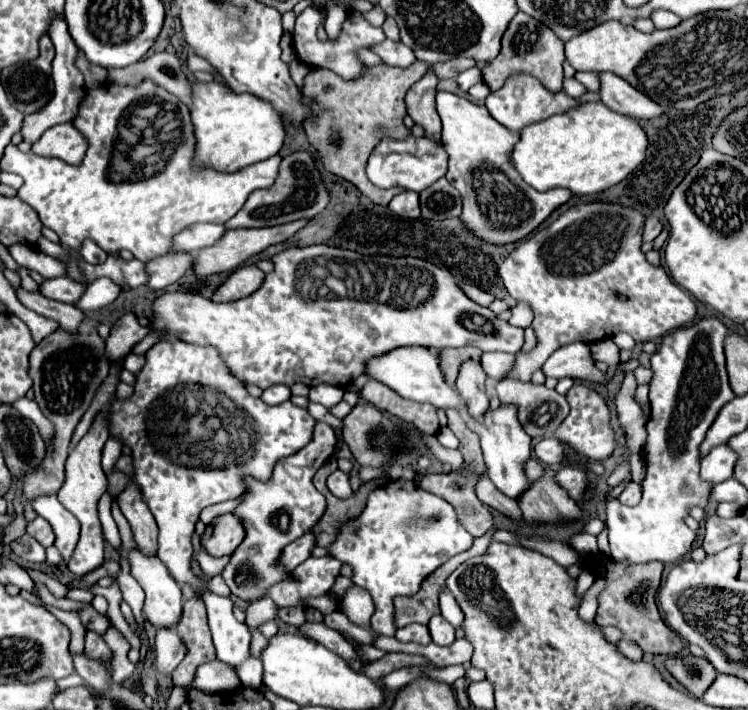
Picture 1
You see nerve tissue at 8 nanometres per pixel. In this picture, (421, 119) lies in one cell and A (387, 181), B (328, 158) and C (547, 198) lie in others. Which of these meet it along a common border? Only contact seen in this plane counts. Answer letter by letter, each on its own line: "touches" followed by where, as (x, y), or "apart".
A: touches (431, 142)
B: touches (415, 83)
C: touches (438, 117)

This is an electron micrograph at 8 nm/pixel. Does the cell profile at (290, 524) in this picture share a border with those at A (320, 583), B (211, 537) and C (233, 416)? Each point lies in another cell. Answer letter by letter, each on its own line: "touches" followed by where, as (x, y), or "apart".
A: touches (275, 583)
B: touches (243, 529)
C: touches (275, 463)

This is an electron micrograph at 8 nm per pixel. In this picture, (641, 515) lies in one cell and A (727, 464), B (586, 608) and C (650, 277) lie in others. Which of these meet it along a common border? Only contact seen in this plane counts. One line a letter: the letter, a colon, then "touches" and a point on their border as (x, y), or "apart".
A: touches (699, 474)
B: apart
C: touches (678, 327)

